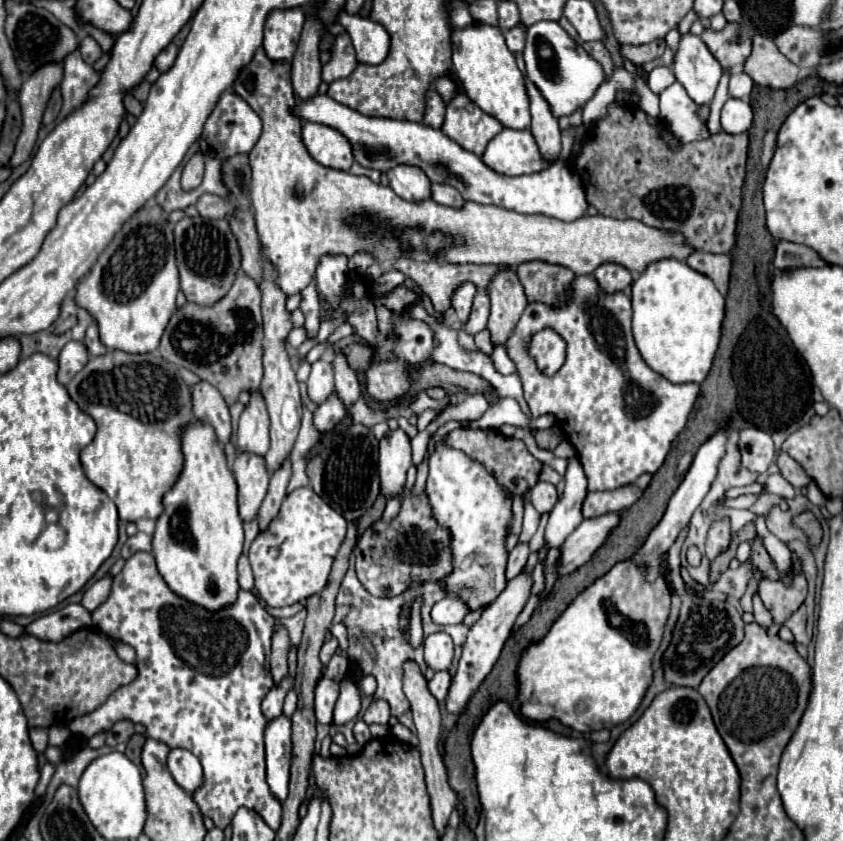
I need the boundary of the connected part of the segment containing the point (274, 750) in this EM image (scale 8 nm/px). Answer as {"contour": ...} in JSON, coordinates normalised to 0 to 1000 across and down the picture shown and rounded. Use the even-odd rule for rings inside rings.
{"contour":[[[333,850],[314,867],[314,898],[317,898],[317,933],[326,950],[333,955],[343,943],[343,907],[345,907],[345,857]]]}

